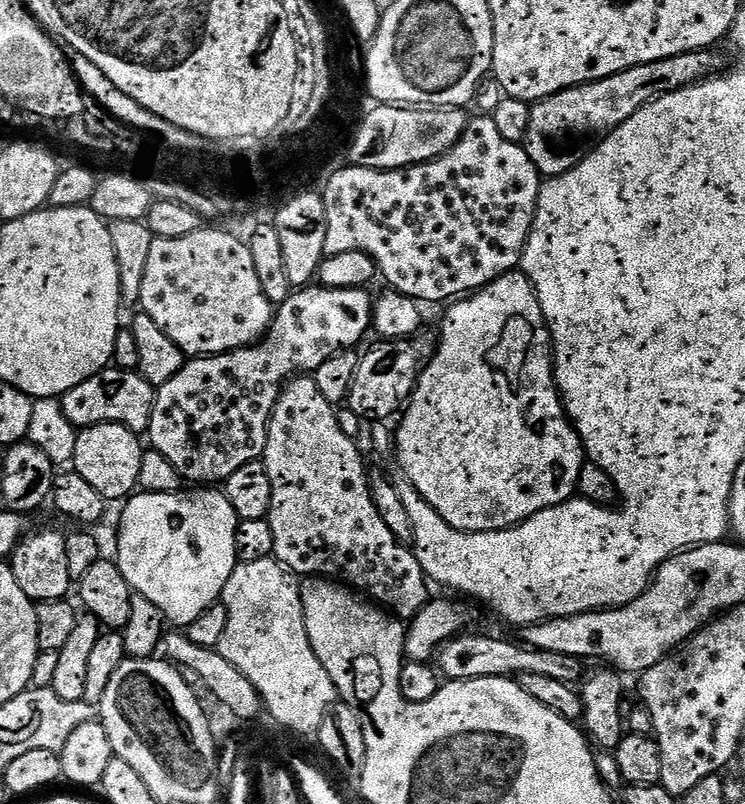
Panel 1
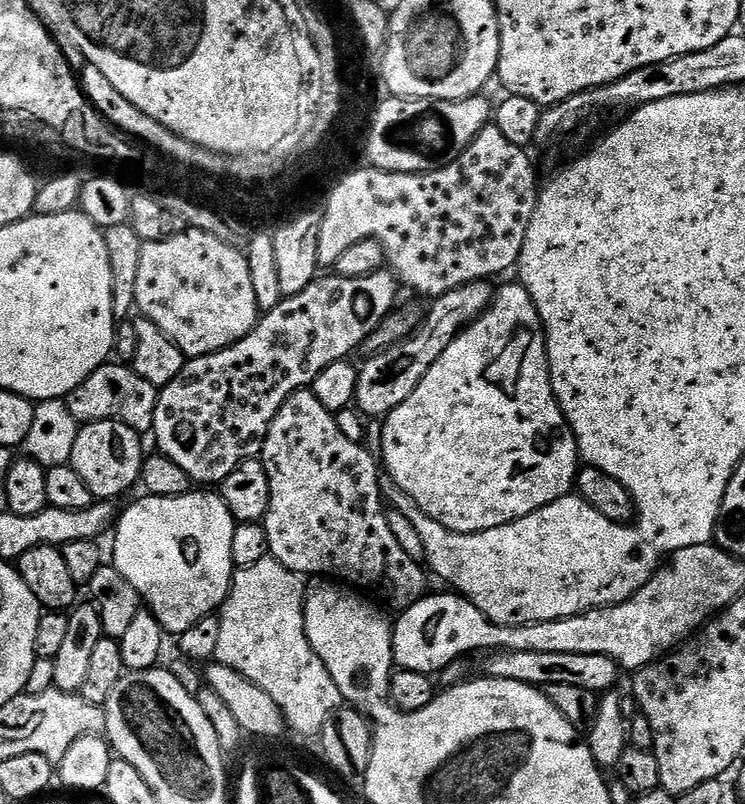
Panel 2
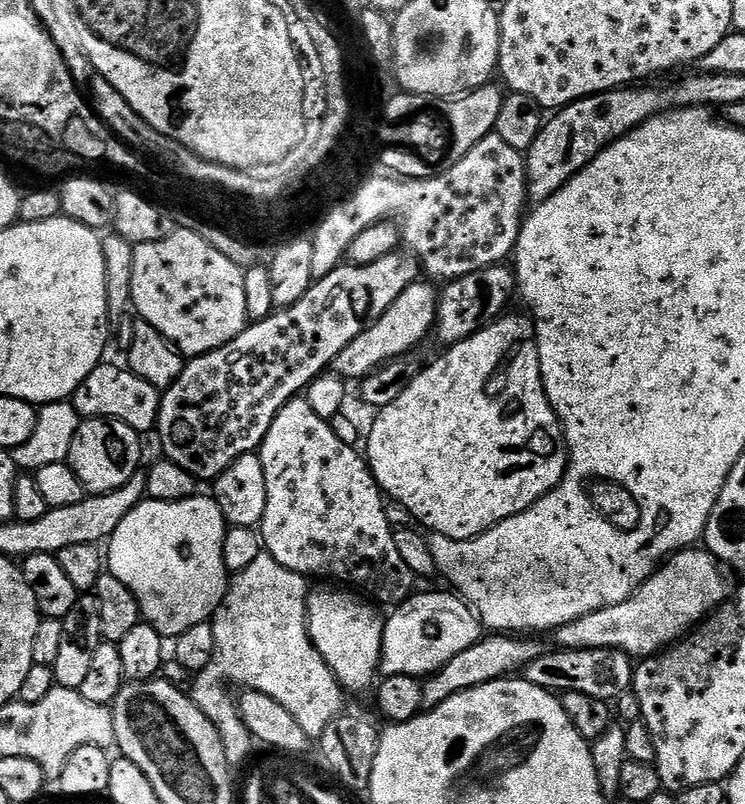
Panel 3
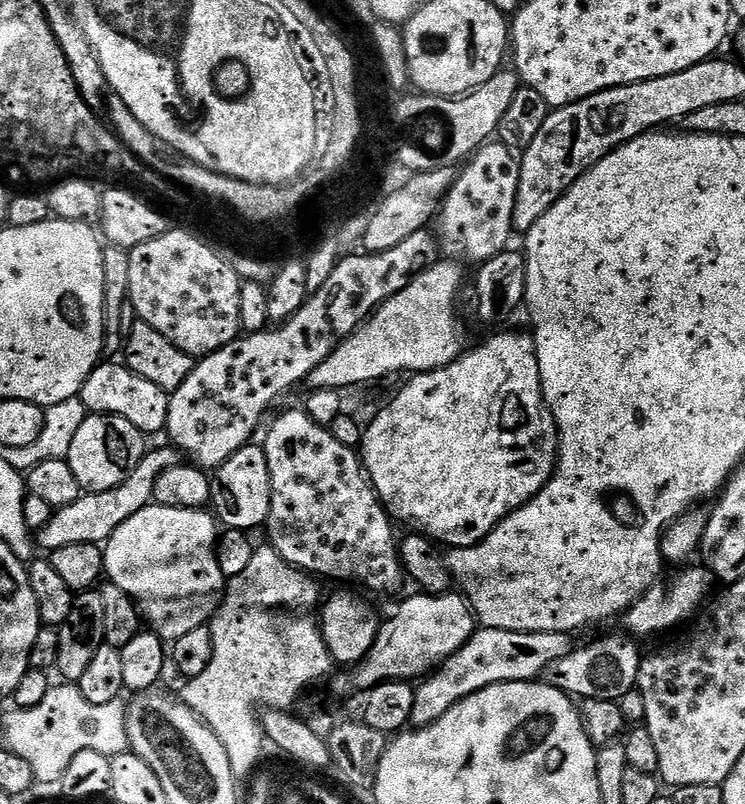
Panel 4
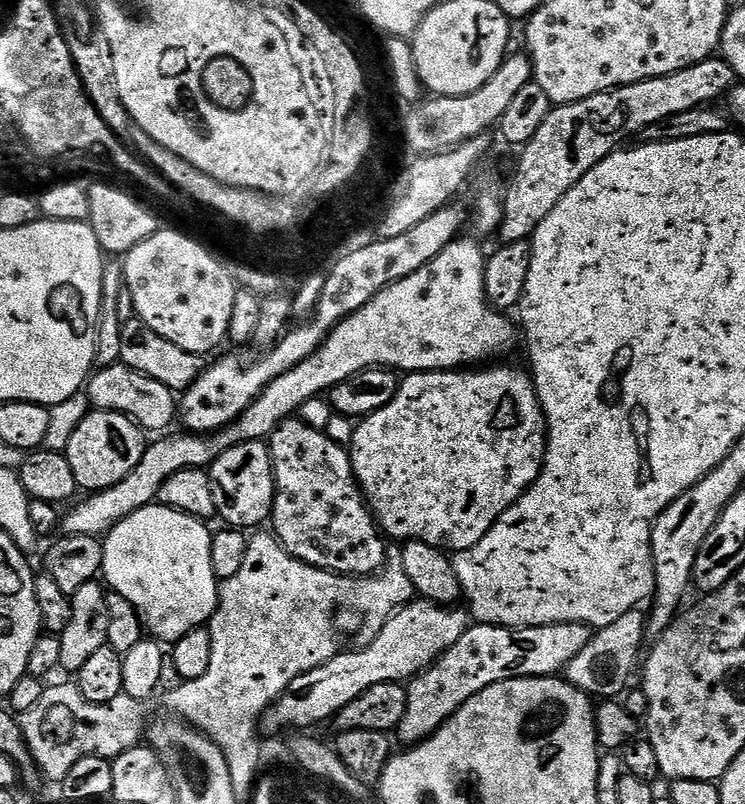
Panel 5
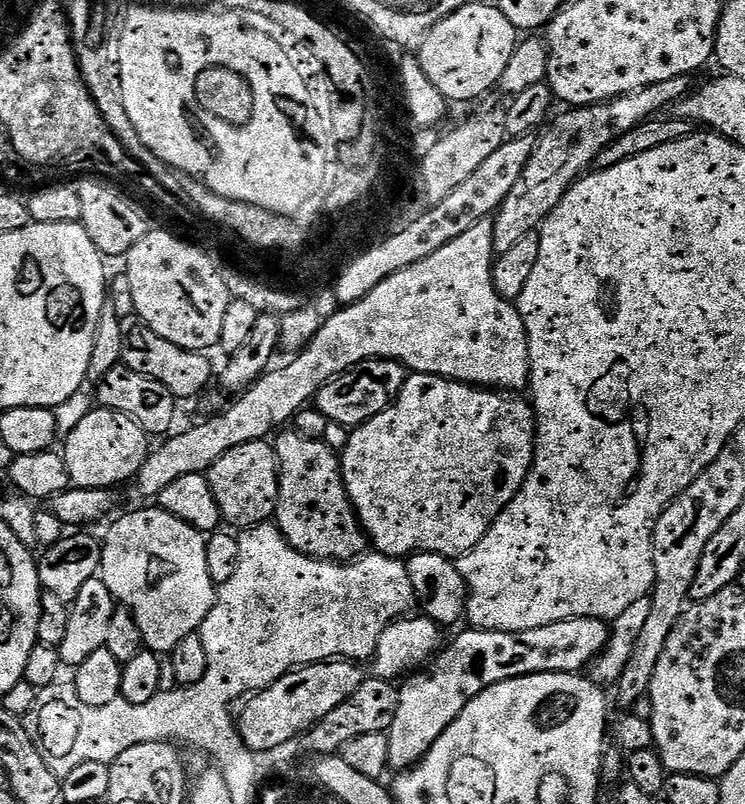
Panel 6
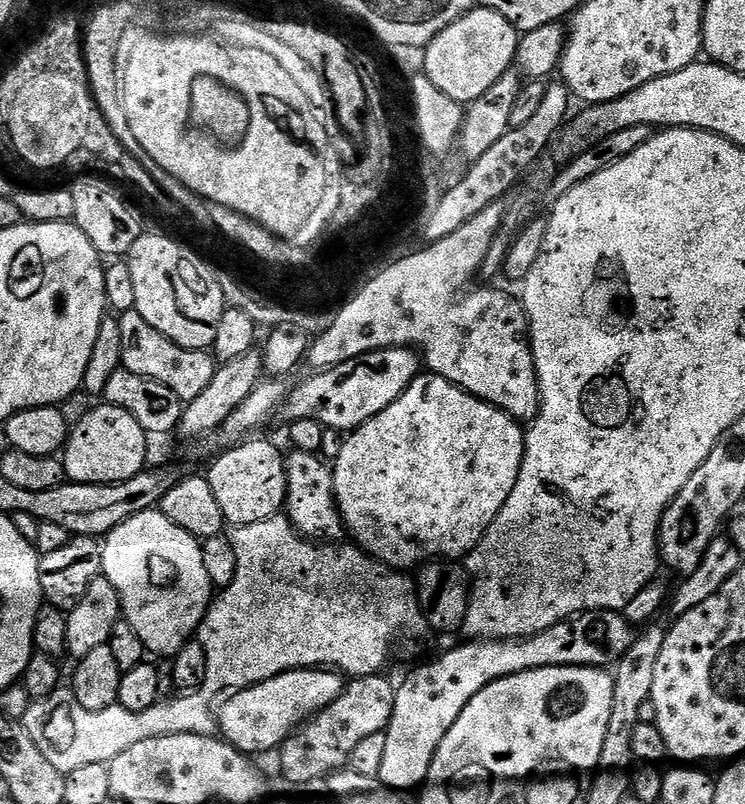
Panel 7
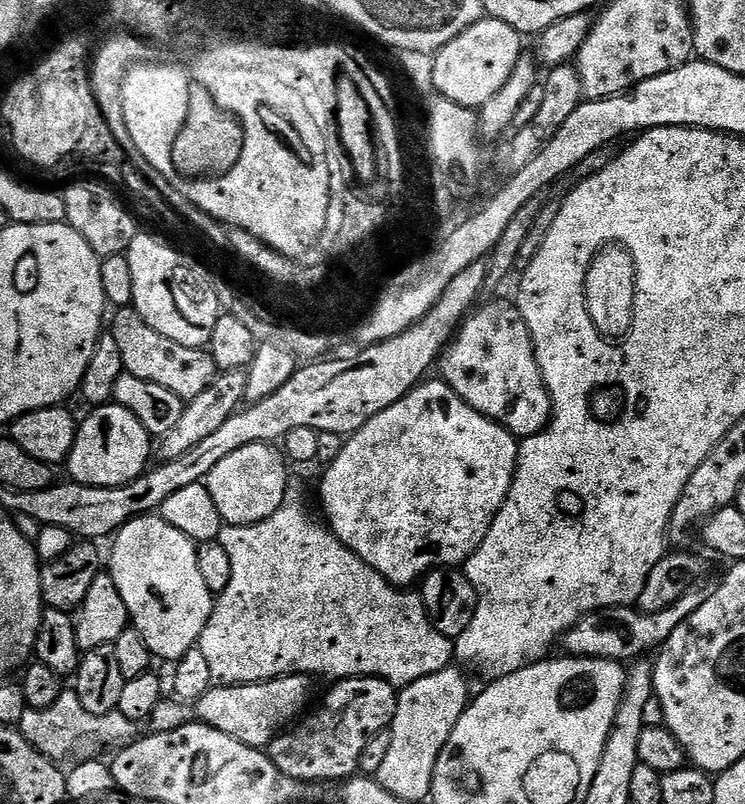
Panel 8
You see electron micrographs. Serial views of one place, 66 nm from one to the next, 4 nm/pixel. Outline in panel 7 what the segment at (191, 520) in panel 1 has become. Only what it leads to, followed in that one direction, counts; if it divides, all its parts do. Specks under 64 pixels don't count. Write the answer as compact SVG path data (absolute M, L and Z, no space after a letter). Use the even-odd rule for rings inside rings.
M159 510L134 514L103 537L102 575L118 590L123 619L151 655L175 656L204 621L214 589L206 578L200 546L201 541L182 526L174 526Z

